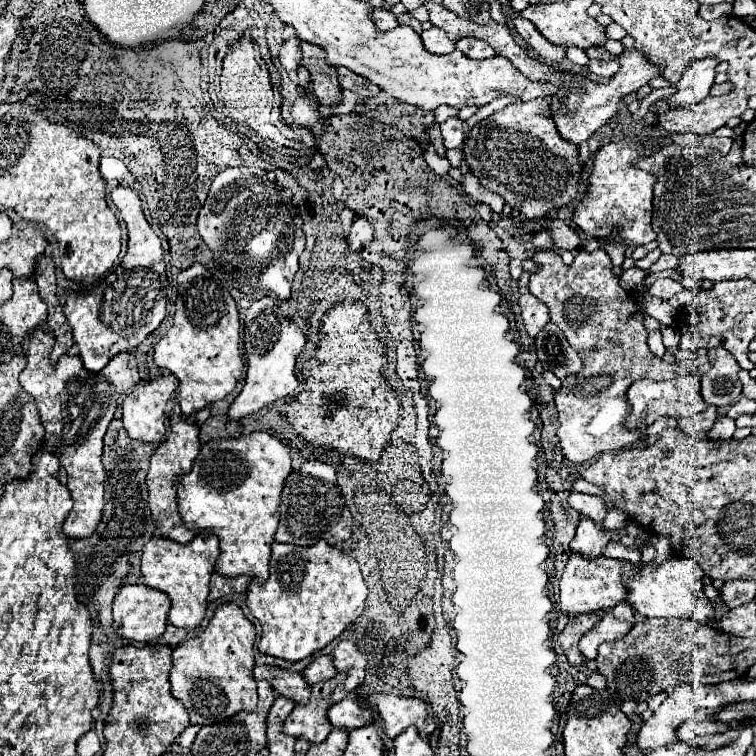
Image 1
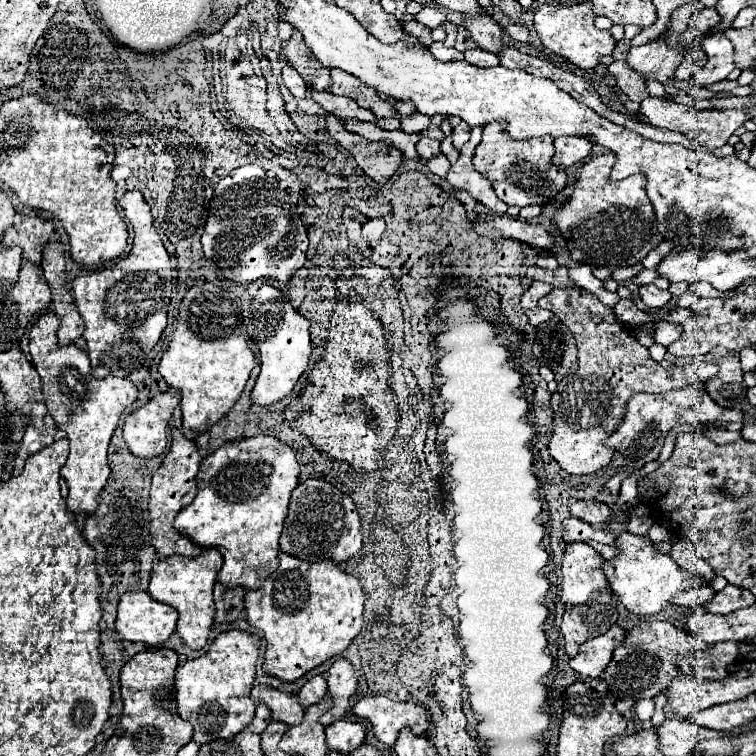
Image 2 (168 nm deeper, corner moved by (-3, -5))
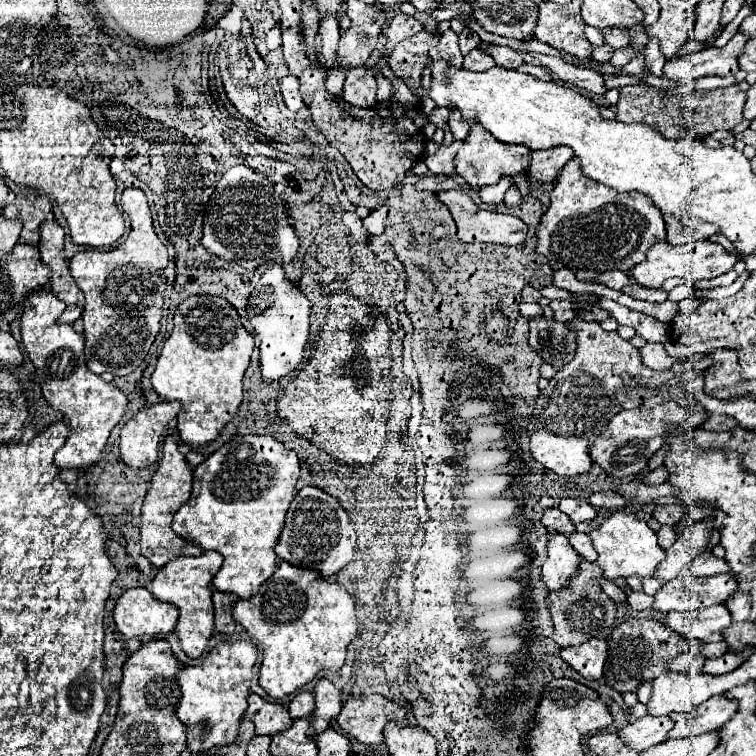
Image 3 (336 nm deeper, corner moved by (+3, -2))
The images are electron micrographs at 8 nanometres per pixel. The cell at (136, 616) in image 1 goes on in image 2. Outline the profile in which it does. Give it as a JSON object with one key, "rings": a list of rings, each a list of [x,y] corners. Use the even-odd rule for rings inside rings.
{"rings":[[[126,592],[118,604],[118,616],[116,616],[116,632],[122,640],[128,642],[142,642],[146,646],[160,646],[164,644],[176,630],[178,612],[164,604],[154,600],[148,592]]]}

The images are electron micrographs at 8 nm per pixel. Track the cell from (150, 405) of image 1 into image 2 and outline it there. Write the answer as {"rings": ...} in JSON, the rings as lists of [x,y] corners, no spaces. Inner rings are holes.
{"rings":[[[174,390],[160,392],[124,420],[124,440],[128,448],[142,458],[158,456],[166,450],[166,426],[180,404],[180,394]]]}

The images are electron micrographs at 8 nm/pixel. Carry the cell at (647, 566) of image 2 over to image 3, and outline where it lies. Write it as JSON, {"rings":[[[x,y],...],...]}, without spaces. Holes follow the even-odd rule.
{"rings":[[[616,511],[608,513],[604,521],[588,533],[592,539],[592,545],[598,551],[596,563],[602,567],[606,579],[618,579],[618,577],[652,577],[656,565],[664,559],[664,549],[656,541],[656,533],[646,525],[646,521],[636,519],[628,511]]]}

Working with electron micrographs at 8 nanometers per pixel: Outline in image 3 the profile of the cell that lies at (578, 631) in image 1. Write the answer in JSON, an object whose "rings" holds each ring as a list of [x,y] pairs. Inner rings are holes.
{"rings":[[[582,561],[578,575],[572,577],[572,581],[568,581],[566,589],[558,589],[558,591],[548,593],[550,603],[546,603],[546,605],[548,605],[548,611],[554,621],[552,639],[560,647],[580,645],[588,639],[602,637],[606,631],[612,629],[614,619],[616,619],[616,603],[602,591],[602,587],[598,583],[600,575],[602,575],[602,569],[596,563]]]}

